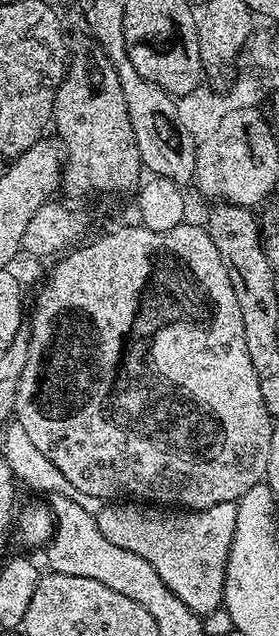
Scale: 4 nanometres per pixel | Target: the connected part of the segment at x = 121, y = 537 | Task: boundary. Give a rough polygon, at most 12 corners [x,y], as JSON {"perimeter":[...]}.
{"perimeter":[[107,502],[95,524],[200,618],[223,608],[237,503]]}

